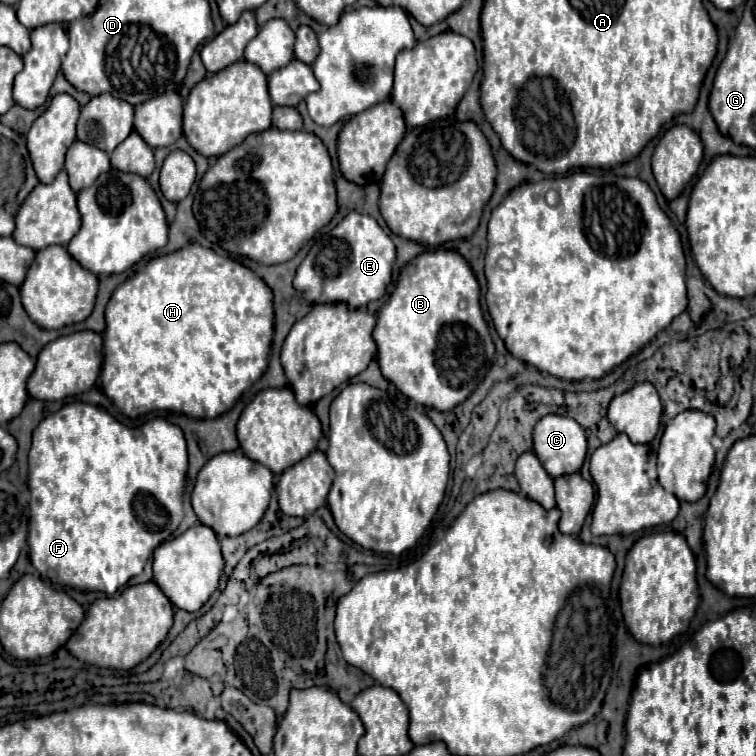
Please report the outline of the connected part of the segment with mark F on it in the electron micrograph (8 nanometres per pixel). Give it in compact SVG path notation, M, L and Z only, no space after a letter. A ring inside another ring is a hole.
M70 402L62 406L56 414L46 416L34 430L32 448L28 454L30 474L28 474L28 488L30 488L30 528L28 528L28 546L30 546L30 562L40 572L42 580L50 586L70 586L90 592L104 592L106 596L116 594L132 576L138 576L144 570L146 560L154 554L154 550L180 526L182 522L182 498L184 498L184 478L188 470L188 454L186 454L186 440L178 426L166 422L164 418L154 418L138 428L128 428L114 420L106 410L84 404L84 402Z

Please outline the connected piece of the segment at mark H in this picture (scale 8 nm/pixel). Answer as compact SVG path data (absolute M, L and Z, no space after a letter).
M190 244L178 252L166 254L152 258L146 268L134 276L130 276L126 282L122 282L110 296L108 306L106 306L106 330L104 330L104 364L102 364L102 390L104 394L114 402L118 410L130 420L144 416L148 412L156 410L168 410L168 412L178 412L186 414L190 418L216 418L230 410L234 402L242 396L246 388L250 388L266 370L268 366L268 352L272 344L272 332L274 332L274 310L272 310L272 292L264 284L262 278L258 278L250 268L242 266L240 262L220 256L210 248L202 248L198 244Z

